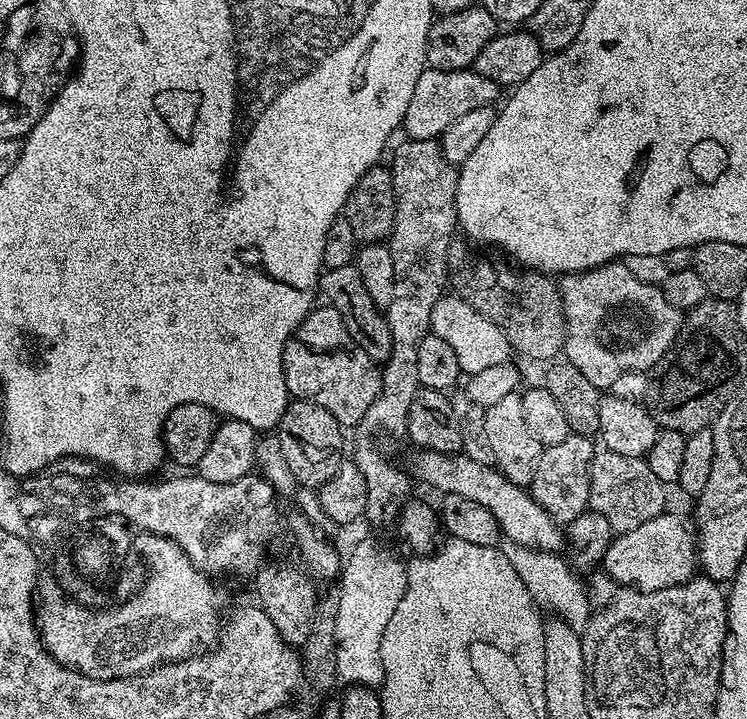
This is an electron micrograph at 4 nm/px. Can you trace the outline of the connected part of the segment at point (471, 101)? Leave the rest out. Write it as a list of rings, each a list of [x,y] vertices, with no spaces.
[[[425,67],[424,72],[414,85],[414,95],[410,106],[406,106],[403,135],[410,140],[436,140],[440,138],[454,121],[478,107],[493,103],[498,86],[490,78],[482,78],[475,70],[451,72]]]

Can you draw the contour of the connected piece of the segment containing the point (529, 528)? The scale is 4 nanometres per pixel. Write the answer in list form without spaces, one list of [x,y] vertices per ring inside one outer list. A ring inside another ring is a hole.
[[[425,450],[413,451],[412,461],[406,464],[413,481],[421,480],[443,495],[461,495],[465,500],[478,502],[497,519],[501,533],[509,541],[538,551],[559,553],[565,547],[566,536],[561,525],[553,522],[550,514],[534,502],[527,487],[510,482],[491,464],[474,462],[474,458],[463,454],[440,453]]]

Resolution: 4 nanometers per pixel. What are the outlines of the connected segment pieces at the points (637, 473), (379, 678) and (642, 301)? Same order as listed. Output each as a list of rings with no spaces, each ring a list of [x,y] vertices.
[[[605,448],[592,457],[588,506],[591,511],[606,517],[613,533],[617,535],[628,533],[660,516],[667,507],[666,492],[667,487],[651,473],[650,466],[643,457],[629,458]]]
[[[372,538],[362,539],[345,557],[338,578],[339,606],[334,632],[336,675],[343,683],[375,688],[383,683],[382,635],[405,594],[407,577],[405,561]]]
[[[627,263],[569,272],[558,287],[564,307],[563,359],[591,380],[611,382],[627,372],[651,369],[660,363],[660,340],[671,342],[680,332],[681,309],[670,306],[657,285],[638,282]]]

